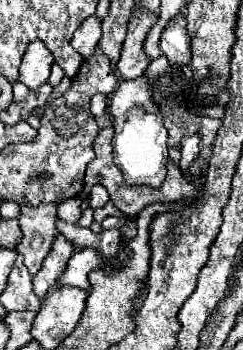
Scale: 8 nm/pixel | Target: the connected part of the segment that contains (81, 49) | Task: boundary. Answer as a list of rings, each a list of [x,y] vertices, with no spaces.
[[[90,16],[76,29],[74,37],[72,37],[72,47],[82,55],[88,57],[94,53],[96,43],[100,41],[100,19],[96,16]]]

